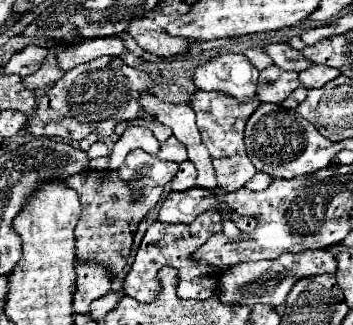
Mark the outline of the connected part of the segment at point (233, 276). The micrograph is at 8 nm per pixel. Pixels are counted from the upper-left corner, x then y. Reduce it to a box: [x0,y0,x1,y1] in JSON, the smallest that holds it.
[217,249,337,307]

